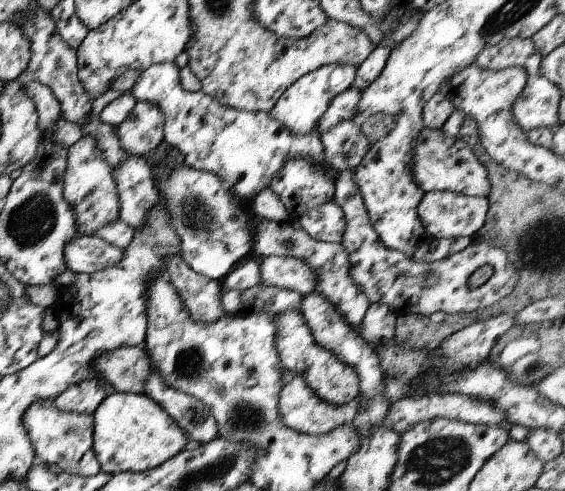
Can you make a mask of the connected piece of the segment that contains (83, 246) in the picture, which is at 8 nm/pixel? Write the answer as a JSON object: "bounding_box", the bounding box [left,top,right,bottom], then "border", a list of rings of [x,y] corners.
{"bounding_box":[63,235,123,274],"border":[[[76,235],[65,245],[63,257],[68,269],[75,274],[102,270],[121,261],[123,250],[108,244],[98,235]]]}

